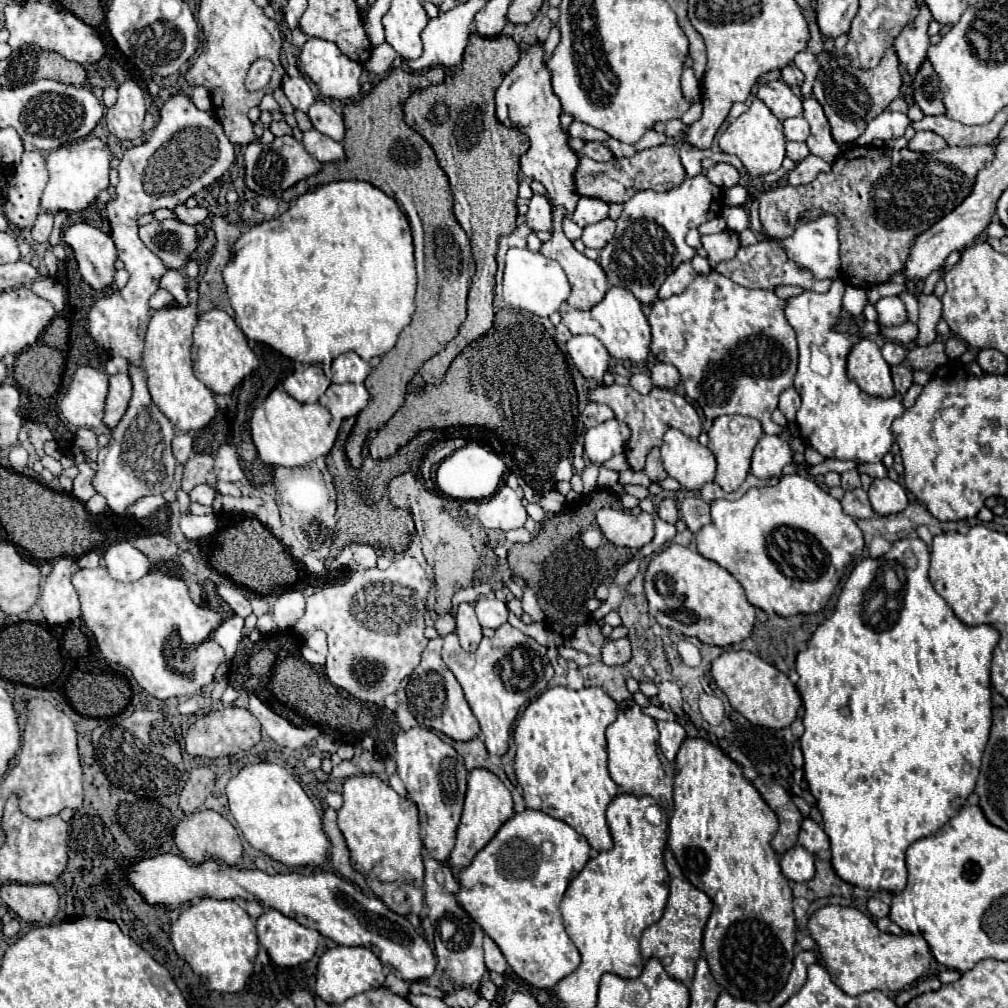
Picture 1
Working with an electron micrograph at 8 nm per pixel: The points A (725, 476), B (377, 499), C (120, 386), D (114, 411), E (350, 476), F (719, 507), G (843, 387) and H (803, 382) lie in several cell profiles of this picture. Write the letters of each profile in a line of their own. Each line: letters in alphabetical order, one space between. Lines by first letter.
A
B E
C D
F
G H

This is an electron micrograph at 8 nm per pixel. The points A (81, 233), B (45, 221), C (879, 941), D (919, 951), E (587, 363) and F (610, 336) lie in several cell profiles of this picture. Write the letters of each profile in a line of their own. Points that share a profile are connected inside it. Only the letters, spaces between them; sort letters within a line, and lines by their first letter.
A
B
C D
E
F

